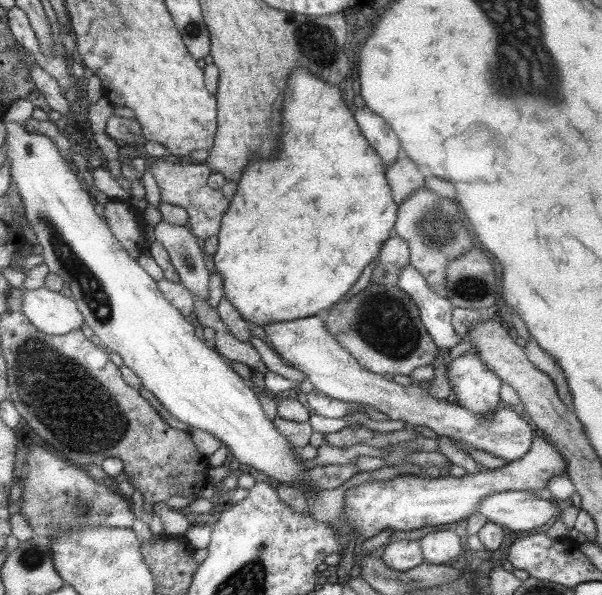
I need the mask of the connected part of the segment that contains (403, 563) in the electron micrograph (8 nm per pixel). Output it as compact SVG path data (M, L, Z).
M419 539L388 541L378 552L381 561L398 572L410 570L423 562L422 543Z

